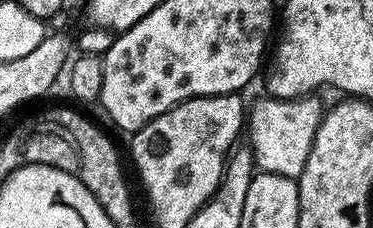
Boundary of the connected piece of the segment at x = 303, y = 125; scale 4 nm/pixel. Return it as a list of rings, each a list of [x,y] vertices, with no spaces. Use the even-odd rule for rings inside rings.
[[[317,95],[300,96],[297,100],[265,98],[248,112],[249,145],[254,153],[255,165],[261,171],[297,178],[308,162],[308,154],[324,115],[324,104]]]

